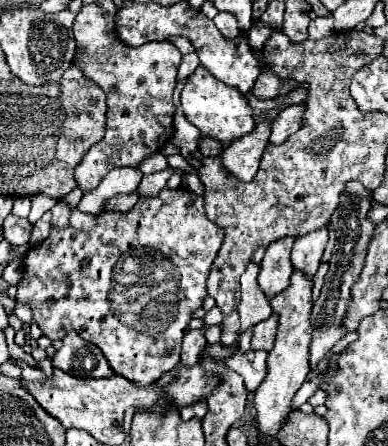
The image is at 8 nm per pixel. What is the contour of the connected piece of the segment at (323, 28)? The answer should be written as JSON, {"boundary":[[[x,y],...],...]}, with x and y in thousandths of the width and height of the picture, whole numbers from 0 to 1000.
{"boundary":[[[812,40],[796,54],[796,85],[838,85],[838,76],[858,76],[861,40]]]}

